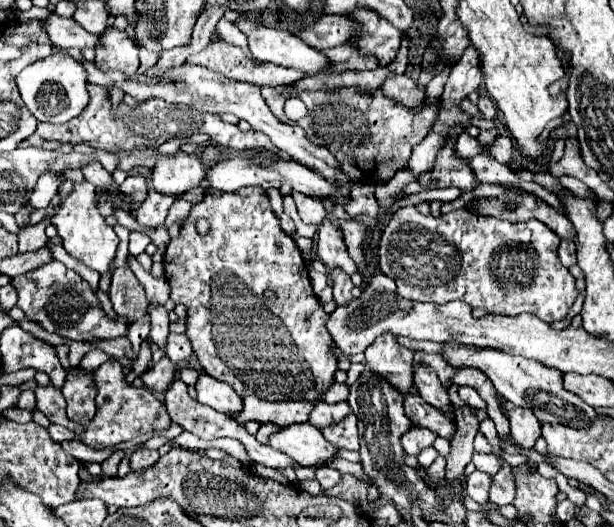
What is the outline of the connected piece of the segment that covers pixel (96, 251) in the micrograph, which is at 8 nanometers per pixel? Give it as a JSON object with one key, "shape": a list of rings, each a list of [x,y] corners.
{"shape":[[[82,182],[82,184],[76,184],[74,190],[66,198],[56,196],[46,210],[34,210],[30,214],[28,224],[36,224],[48,214],[52,216],[52,224],[58,228],[58,236],[62,238],[64,250],[72,258],[76,258],[84,266],[96,270],[98,274],[112,274],[114,272],[112,264],[114,264],[114,258],[116,258],[118,236],[112,230],[112,226],[108,226],[104,222],[104,218],[100,216],[100,212],[96,210],[96,188],[94,188],[94,184]]]}

